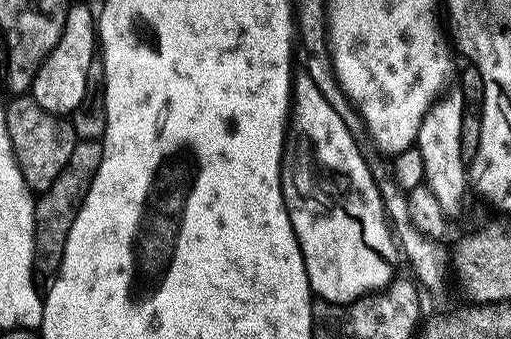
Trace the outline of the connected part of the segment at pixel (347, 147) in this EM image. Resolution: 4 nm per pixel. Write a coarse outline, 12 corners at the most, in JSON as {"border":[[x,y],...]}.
{"border":[[310,74],[291,82],[283,198],[312,294],[401,261],[379,182]]}

